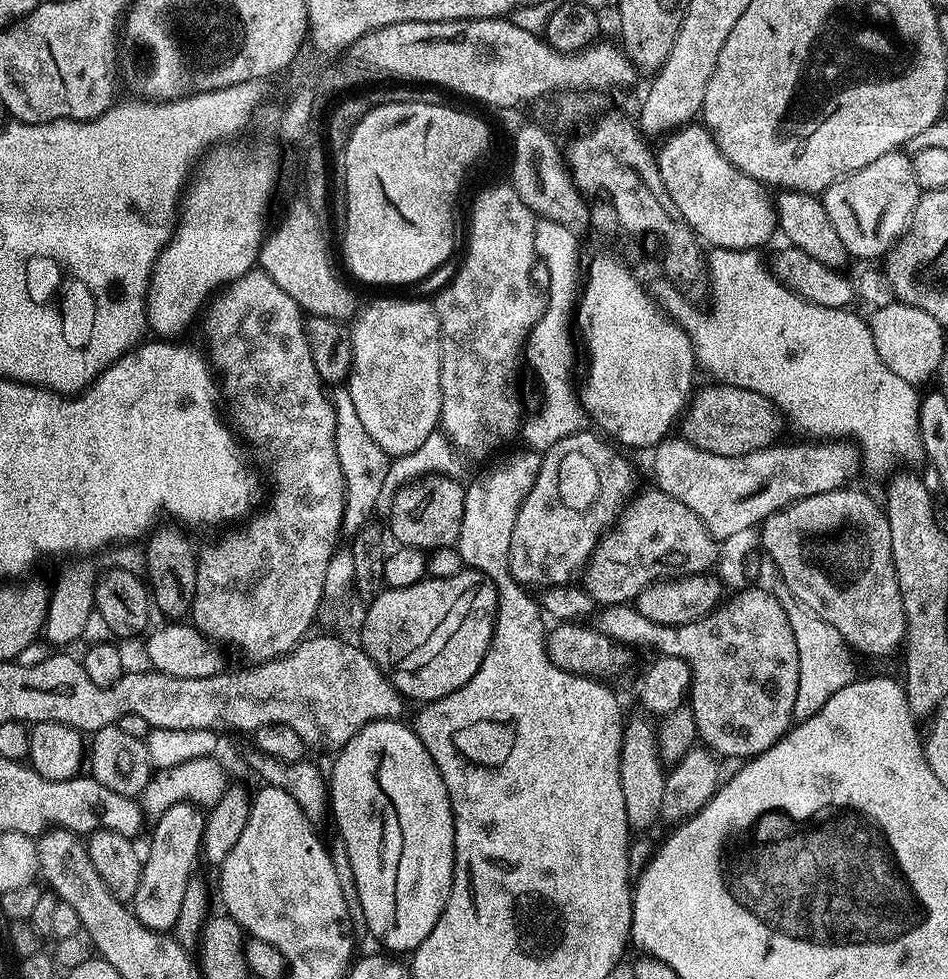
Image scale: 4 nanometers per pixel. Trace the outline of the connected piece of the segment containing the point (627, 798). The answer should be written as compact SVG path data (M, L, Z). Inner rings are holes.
M632 720L623 725L620 741L620 785L622 802L626 802L626 818L633 829L648 828L661 819L662 794L666 790L666 765L660 759L653 724Z

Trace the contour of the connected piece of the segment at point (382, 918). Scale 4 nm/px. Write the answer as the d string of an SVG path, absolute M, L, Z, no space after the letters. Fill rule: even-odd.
M393 718L390 720L371 720L364 728L358 730L356 734L344 743L343 748L335 753L336 761L332 764L332 776L330 772L330 816L331 819L336 819L336 828L340 831L340 840L344 843L344 852L348 855L348 864L352 867L352 880L356 883L354 895L361 899L362 911L365 914L366 926L372 936L376 935L382 943L385 944L387 951L392 954L400 954L396 952L411 953L419 944L426 938L426 934L430 934L430 930L434 930L434 926L438 922L438 918L442 914L442 910L446 906L446 902L450 898L450 890L452 889L452 879L454 878L454 862L456 861L456 847L454 846L454 818L452 817L452 803L448 797L446 790L446 782L442 782L442 774L438 770L438 766L434 762L434 758L430 758L430 754L426 750L426 746L420 739L416 737L415 731L411 727L408 728L404 724L399 724L399 719Z

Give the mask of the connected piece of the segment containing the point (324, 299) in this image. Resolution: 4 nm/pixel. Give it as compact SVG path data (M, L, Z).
M299 198L284 212L280 225L273 227L264 237L260 248L259 267L284 292L288 292L309 317L325 316L341 322L348 322L357 315L356 296L340 281L332 264L324 260L328 256L328 244L320 233L317 209L307 199Z

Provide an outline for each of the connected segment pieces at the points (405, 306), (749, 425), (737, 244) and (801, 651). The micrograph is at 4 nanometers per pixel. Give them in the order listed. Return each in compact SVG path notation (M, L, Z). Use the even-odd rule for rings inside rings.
M376 300L369 308L361 307L351 321L352 373L346 387L366 434L382 446L389 457L409 457L440 423L440 407L443 404L439 384L440 368L440 320L435 307L424 300Z
M708 382L705 388L697 387L691 393L686 407L678 420L683 439L710 454L741 456L756 452L777 443L781 417L772 401L767 400L749 388L739 388L733 384Z
M703 123L686 124L671 133L667 140L668 145L655 153L664 189L679 219L705 245L747 252L763 249L763 244L772 235L777 235L776 205L764 197L765 185L735 168L716 149L716 143Z
M793 603L786 607L786 617L790 620L790 627L794 632L795 645L798 646L798 688L794 699L792 719L799 722L809 720L838 690L857 679L854 653L848 643L814 610L810 610L802 603Z

